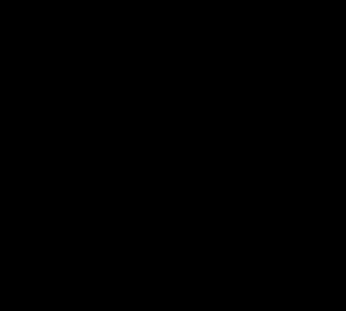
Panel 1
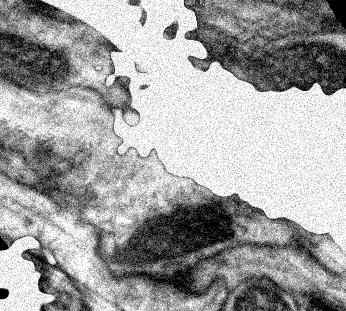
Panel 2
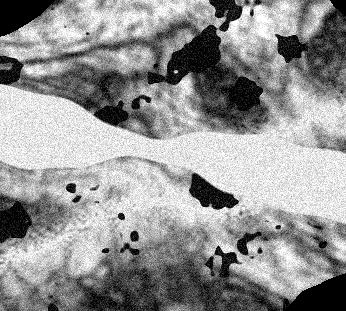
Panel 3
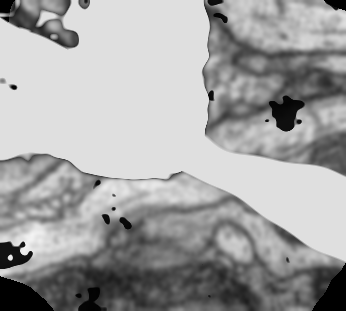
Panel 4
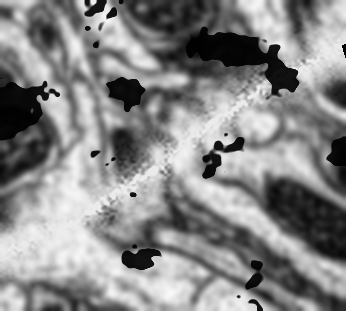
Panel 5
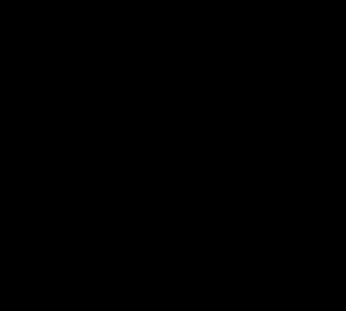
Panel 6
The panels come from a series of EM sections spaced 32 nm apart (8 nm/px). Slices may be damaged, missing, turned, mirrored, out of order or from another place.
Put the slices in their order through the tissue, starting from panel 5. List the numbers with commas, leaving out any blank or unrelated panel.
5, 3, 4, 2

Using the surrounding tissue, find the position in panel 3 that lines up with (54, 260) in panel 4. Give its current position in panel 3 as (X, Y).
(262, 283)

